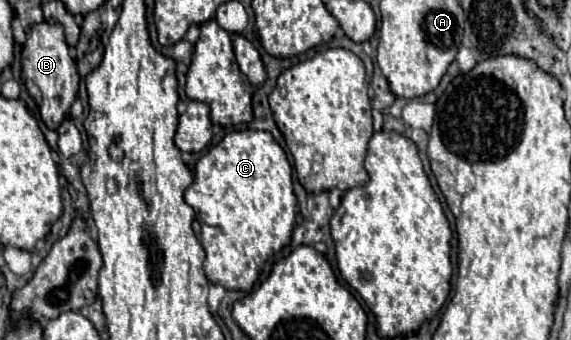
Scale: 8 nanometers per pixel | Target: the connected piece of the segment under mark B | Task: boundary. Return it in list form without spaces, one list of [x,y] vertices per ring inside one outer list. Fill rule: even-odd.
[[[35,24],[27,32],[27,42],[23,46],[23,78],[31,80],[35,86],[41,90],[41,104],[39,104],[39,114],[41,120],[49,130],[57,130],[59,124],[69,116],[71,104],[77,98],[77,88],[79,88],[79,74],[77,66],[69,54],[69,46],[63,36],[61,24]]]

